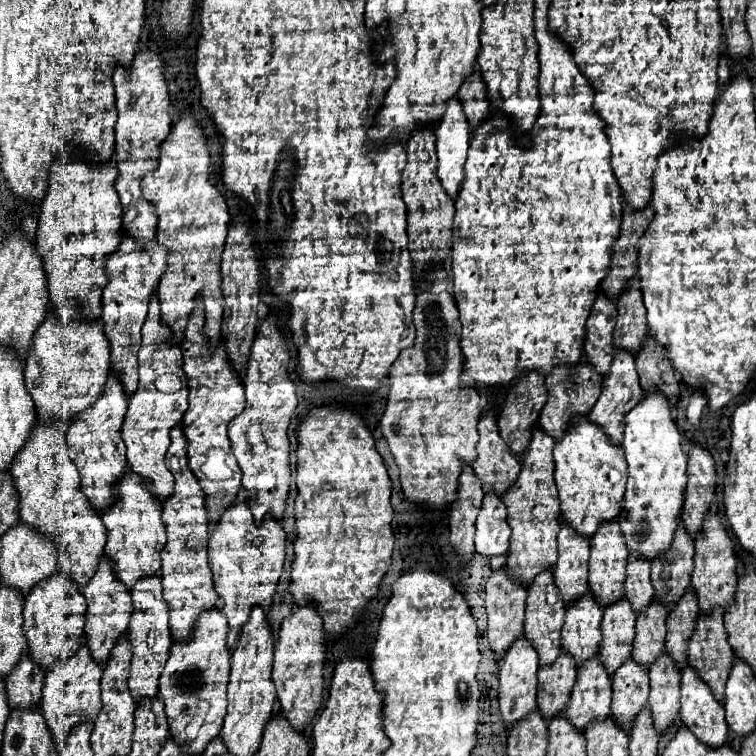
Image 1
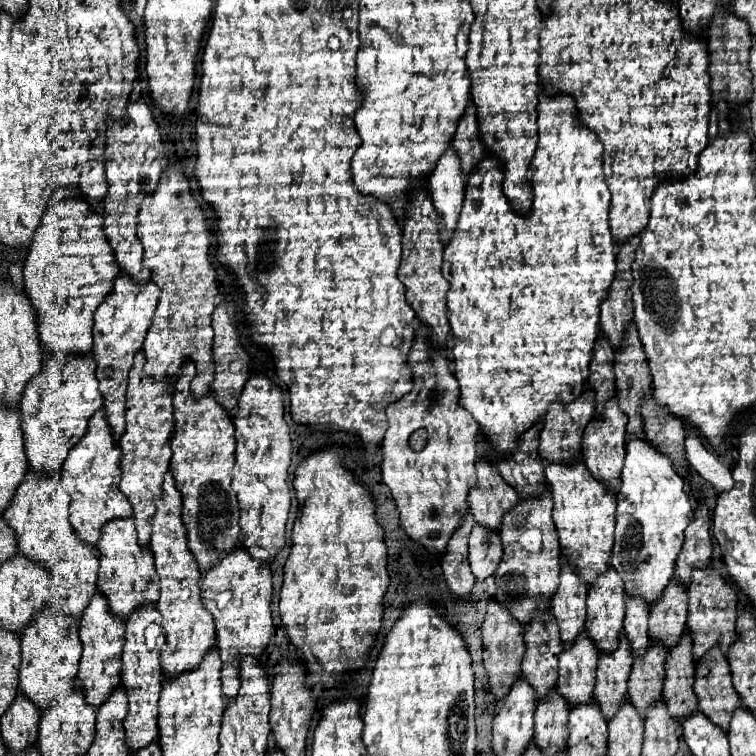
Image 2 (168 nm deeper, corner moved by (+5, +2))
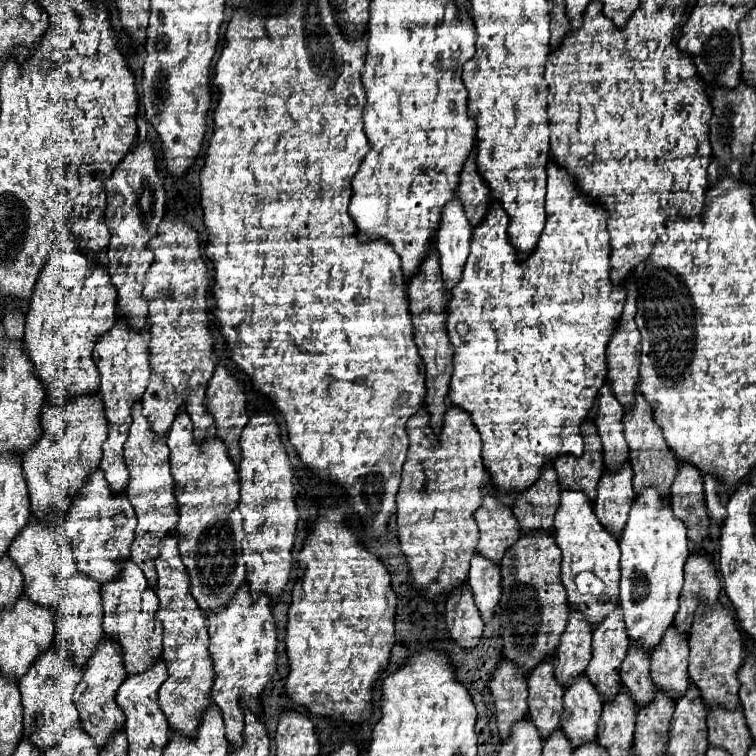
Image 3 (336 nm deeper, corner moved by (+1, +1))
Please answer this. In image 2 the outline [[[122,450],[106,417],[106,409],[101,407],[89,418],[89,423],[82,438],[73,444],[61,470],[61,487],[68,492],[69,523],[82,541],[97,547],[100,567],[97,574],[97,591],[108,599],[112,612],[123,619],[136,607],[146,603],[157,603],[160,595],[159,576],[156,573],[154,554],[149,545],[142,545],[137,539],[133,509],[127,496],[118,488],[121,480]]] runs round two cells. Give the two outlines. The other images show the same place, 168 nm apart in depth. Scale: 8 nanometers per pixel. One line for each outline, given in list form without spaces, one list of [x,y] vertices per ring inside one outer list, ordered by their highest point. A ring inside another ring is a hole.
[[[101,407],[89,418],[82,438],[73,444],[61,470],[61,487],[68,492],[69,523],[82,541],[97,545],[101,528],[109,520],[133,515],[130,501],[118,488],[121,480],[122,450],[106,417],[106,409]]]
[[[134,516],[116,518],[109,520],[101,528],[100,539],[97,542],[100,567],[97,574],[97,591],[102,592],[108,599],[112,612],[123,619],[128,616],[136,607],[146,603],[157,603],[160,595],[159,576],[156,573],[154,554],[149,545],[142,545],[137,539],[137,531]]]

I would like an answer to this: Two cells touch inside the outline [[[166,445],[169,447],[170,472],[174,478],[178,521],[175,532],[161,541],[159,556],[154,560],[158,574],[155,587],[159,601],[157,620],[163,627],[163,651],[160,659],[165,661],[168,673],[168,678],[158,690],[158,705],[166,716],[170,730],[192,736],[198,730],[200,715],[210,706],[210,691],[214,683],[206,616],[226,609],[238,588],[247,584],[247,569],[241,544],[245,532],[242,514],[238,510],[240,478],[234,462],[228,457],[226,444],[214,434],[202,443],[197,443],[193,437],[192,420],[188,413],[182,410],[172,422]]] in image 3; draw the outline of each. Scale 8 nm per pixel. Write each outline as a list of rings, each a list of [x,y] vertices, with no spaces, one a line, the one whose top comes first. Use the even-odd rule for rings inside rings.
[[[183,410],[175,417],[167,435],[166,445],[169,447],[169,464],[171,476],[174,478],[175,500],[178,521],[175,534],[178,536],[178,549],[182,564],[190,577],[190,594],[197,601],[199,609],[205,616],[219,613],[230,604],[231,597],[246,581],[246,564],[243,561],[242,540],[245,532],[243,518],[238,505],[240,502],[240,478],[234,462],[228,457],[226,444],[214,434],[202,443],[193,437],[193,423],[188,413]]]
[[[173,532],[161,541],[159,556],[154,560],[156,567],[157,585],[155,593],[159,601],[157,620],[163,627],[163,651],[161,660],[165,661],[168,678],[158,690],[158,705],[164,715],[170,730],[177,730],[183,735],[194,735],[198,730],[200,715],[211,702],[211,687],[214,683],[214,668],[210,658],[210,636],[206,626],[206,616],[199,609],[197,601],[190,594],[190,577],[184,564],[182,564],[180,550],[178,549],[178,536]]]

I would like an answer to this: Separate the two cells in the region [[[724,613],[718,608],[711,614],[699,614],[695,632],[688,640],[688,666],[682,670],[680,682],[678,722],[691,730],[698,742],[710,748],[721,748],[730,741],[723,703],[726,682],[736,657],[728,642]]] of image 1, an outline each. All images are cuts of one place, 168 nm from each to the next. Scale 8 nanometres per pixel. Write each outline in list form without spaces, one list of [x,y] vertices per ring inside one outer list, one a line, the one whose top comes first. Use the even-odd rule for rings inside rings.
[[[718,608],[711,614],[699,614],[696,629],[692,638],[688,640],[688,666],[696,670],[699,678],[709,686],[713,697],[724,703],[726,682],[736,659],[728,642],[727,629],[724,626],[724,611]]]
[[[686,666],[682,670],[678,722],[691,730],[698,742],[702,742],[710,748],[721,748],[721,746],[728,745],[730,741],[724,705],[713,697],[709,686],[699,678],[697,671],[693,670],[692,666]]]

